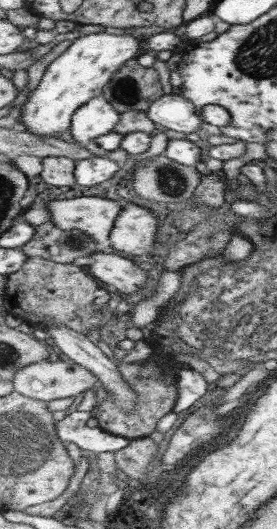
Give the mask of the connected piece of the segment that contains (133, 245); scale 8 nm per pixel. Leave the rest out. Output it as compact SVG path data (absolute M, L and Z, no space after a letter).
M123 206L111 231L110 245L122 255L146 255L152 251L158 233L158 219L146 207Z

